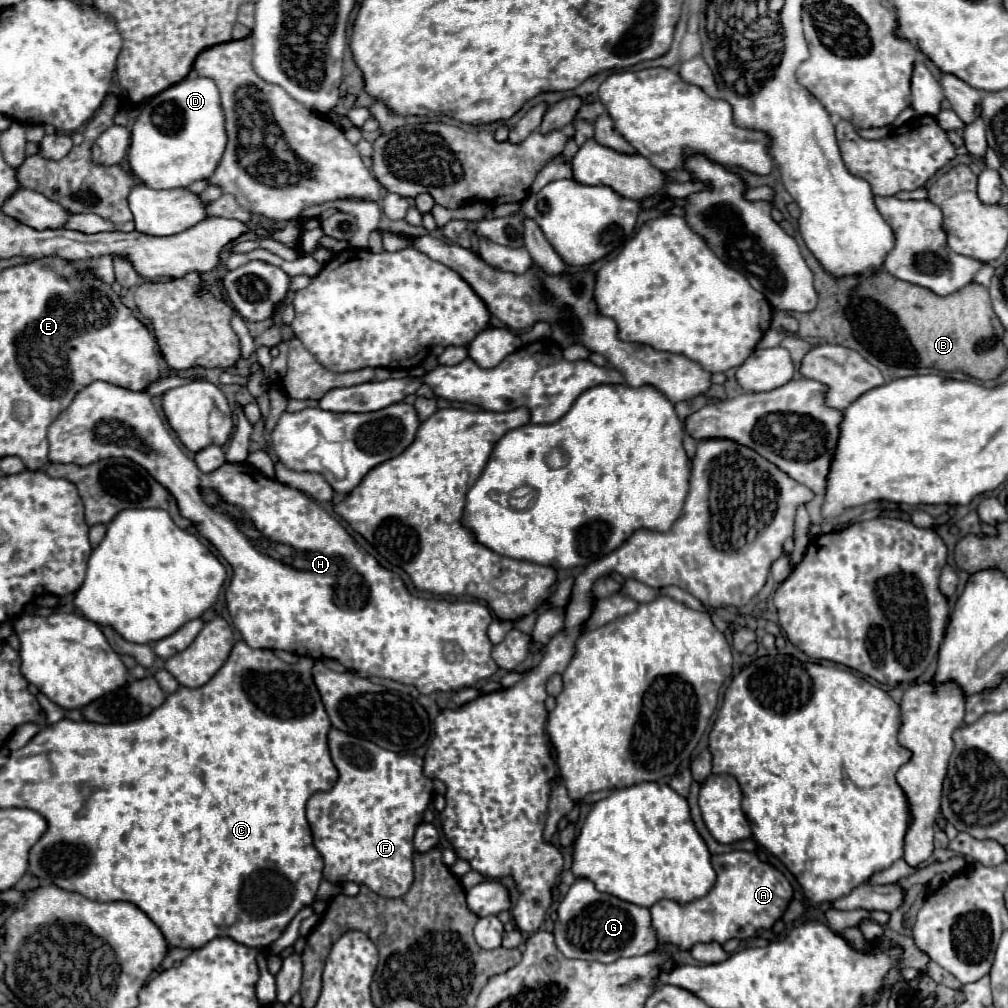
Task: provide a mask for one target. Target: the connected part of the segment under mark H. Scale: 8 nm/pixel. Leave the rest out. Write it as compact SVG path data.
M95 381L79 391L73 403L55 419L47 439L51 463L91 465L107 457L127 457L143 465L143 469L175 497L181 515L197 527L199 535L205 537L235 571L225 599L233 625L249 647L281 649L311 659L335 659L359 677L391 679L413 685L425 695L471 687L497 673L499 667L491 657L493 645L487 637L487 627L493 617L485 605L413 597L401 577L383 569L321 505L299 489L263 477L249 463L247 471L245 463L223 463L205 475L169 435L147 391L135 393L107 385L105 381Z

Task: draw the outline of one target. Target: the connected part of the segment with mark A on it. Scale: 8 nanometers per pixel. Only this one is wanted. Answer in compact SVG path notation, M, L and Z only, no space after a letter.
M731 851L711 857L717 881L713 889L687 905L677 905L675 901L657 901L651 911L651 925L657 933L659 943L669 943L677 949L689 951L697 943L725 943L731 937L747 939L759 929L773 927L777 919L783 917L793 889L785 875L775 867L763 863L755 853Z

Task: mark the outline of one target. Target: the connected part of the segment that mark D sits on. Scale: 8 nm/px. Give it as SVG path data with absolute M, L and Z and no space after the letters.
M207 77L183 79L179 85L151 97L131 131L129 165L151 189L189 187L199 179L209 179L225 151L225 119L217 85Z

